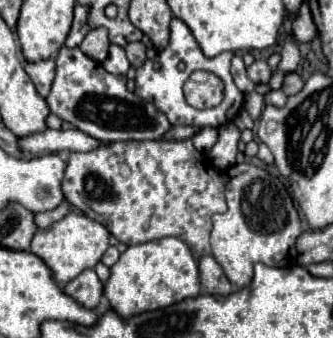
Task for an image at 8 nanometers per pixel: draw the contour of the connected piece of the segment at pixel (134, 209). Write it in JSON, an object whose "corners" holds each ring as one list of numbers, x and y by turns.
{"corners":[[191,140,185,142,113,142,101,146,101,150,91,152,73,152,67,160,67,170,63,178,63,194,69,204,79,208,85,216,103,224,119,242,141,244,165,236,181,238,199,260,205,254,211,254,209,234,213,228,211,216,225,212,225,184,219,170,211,160,195,150]]}

